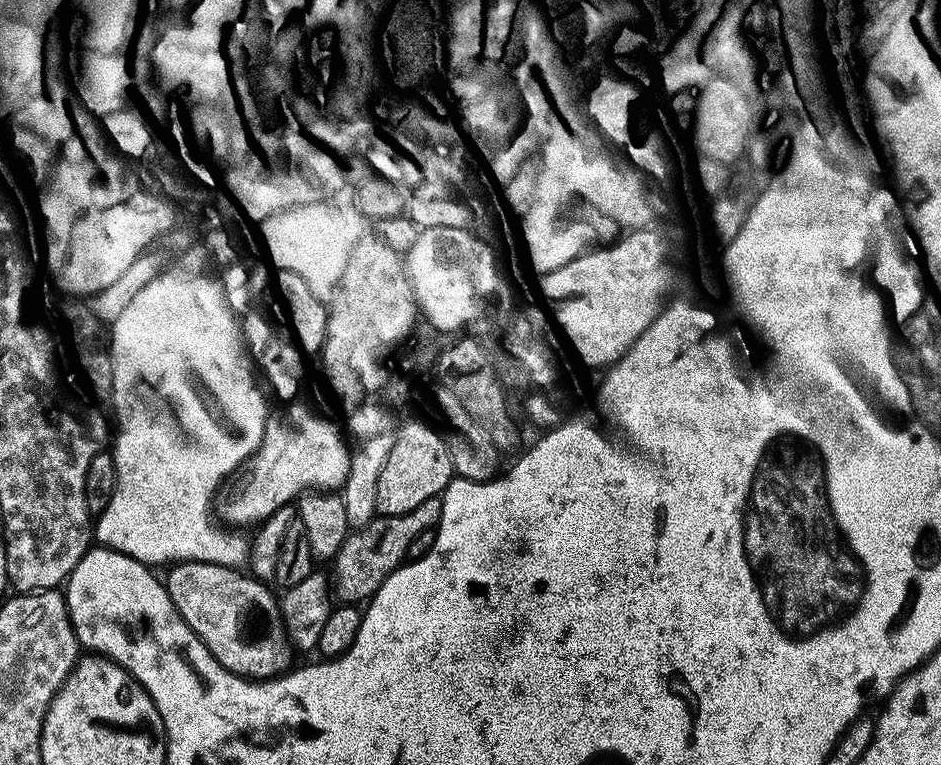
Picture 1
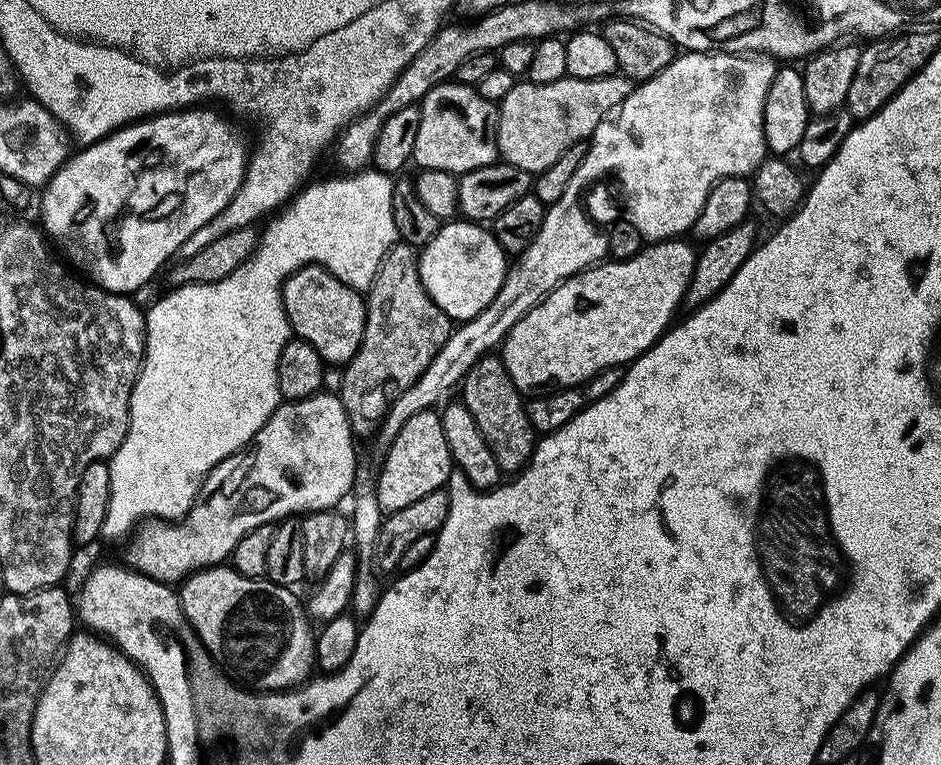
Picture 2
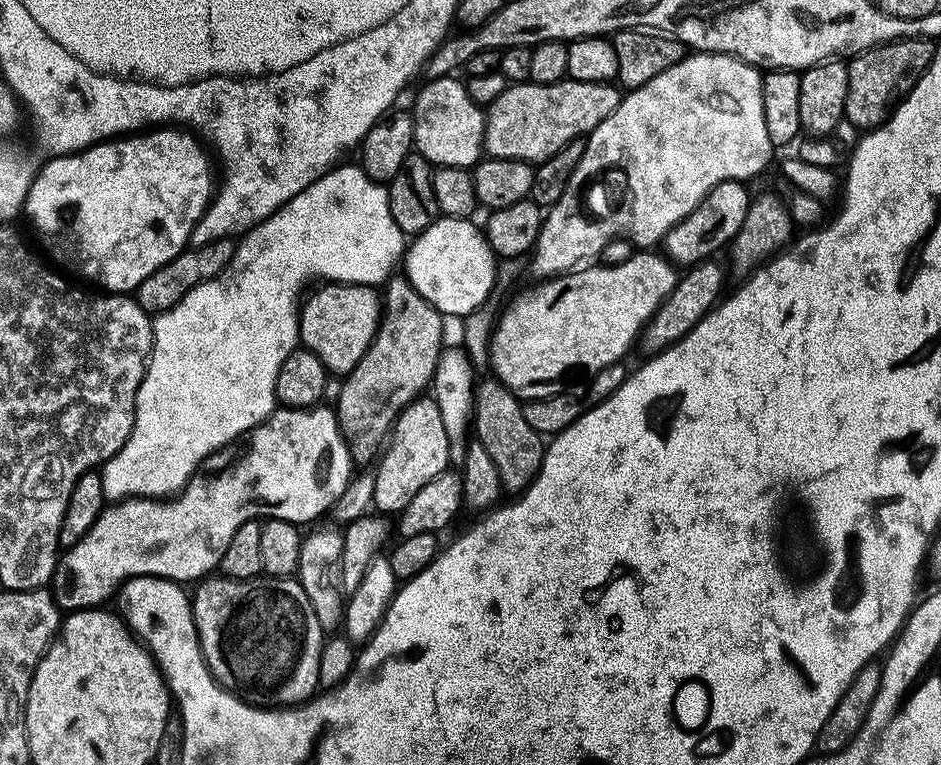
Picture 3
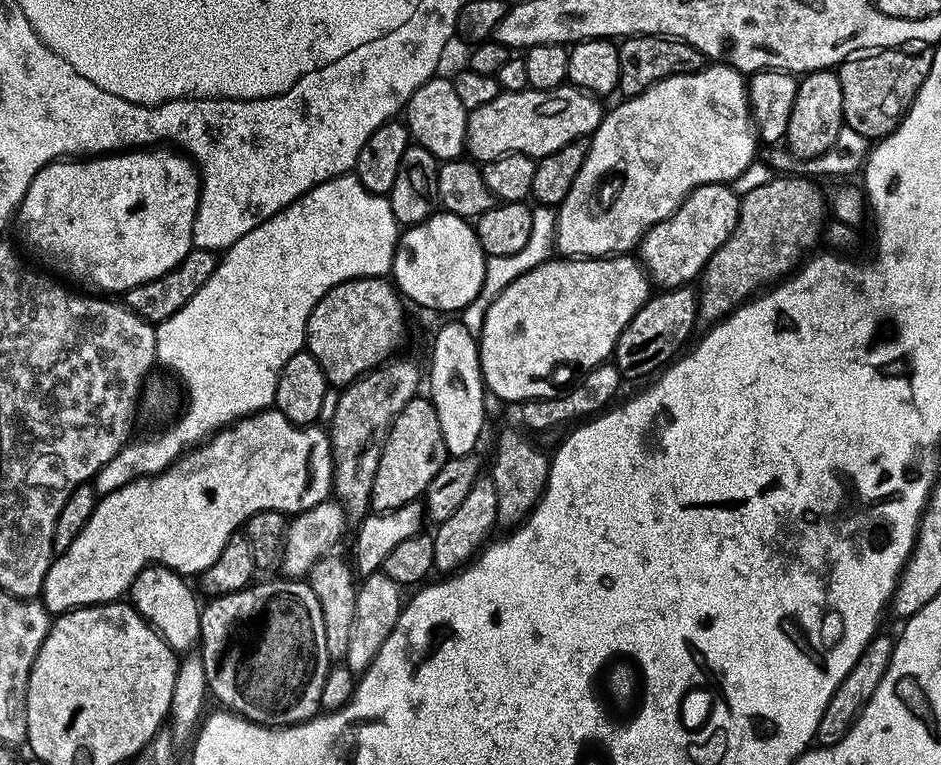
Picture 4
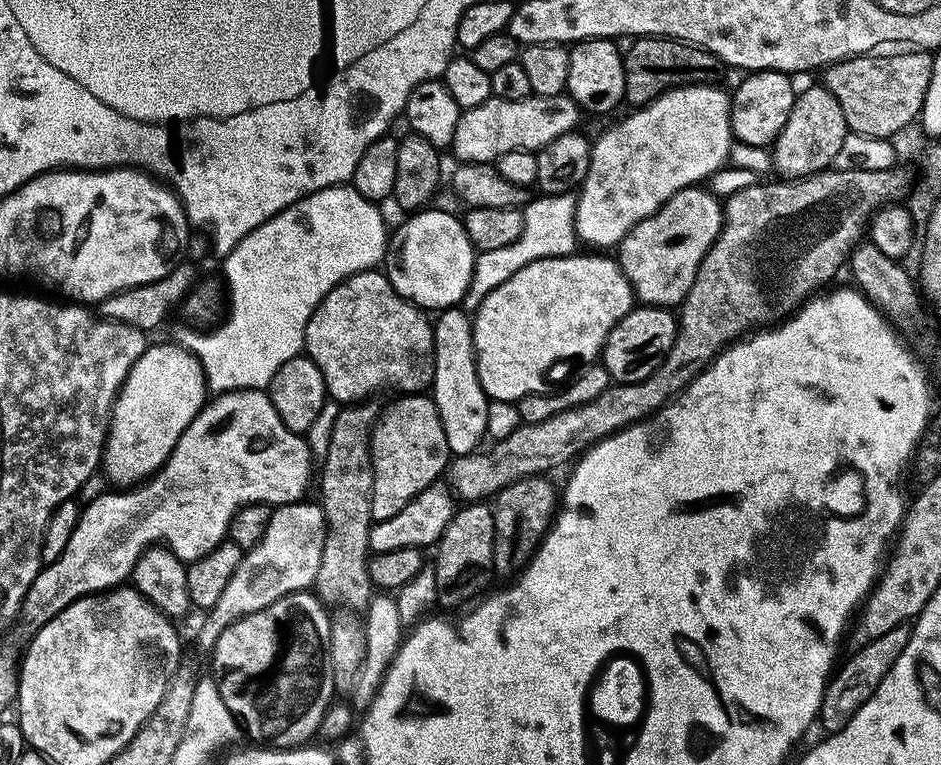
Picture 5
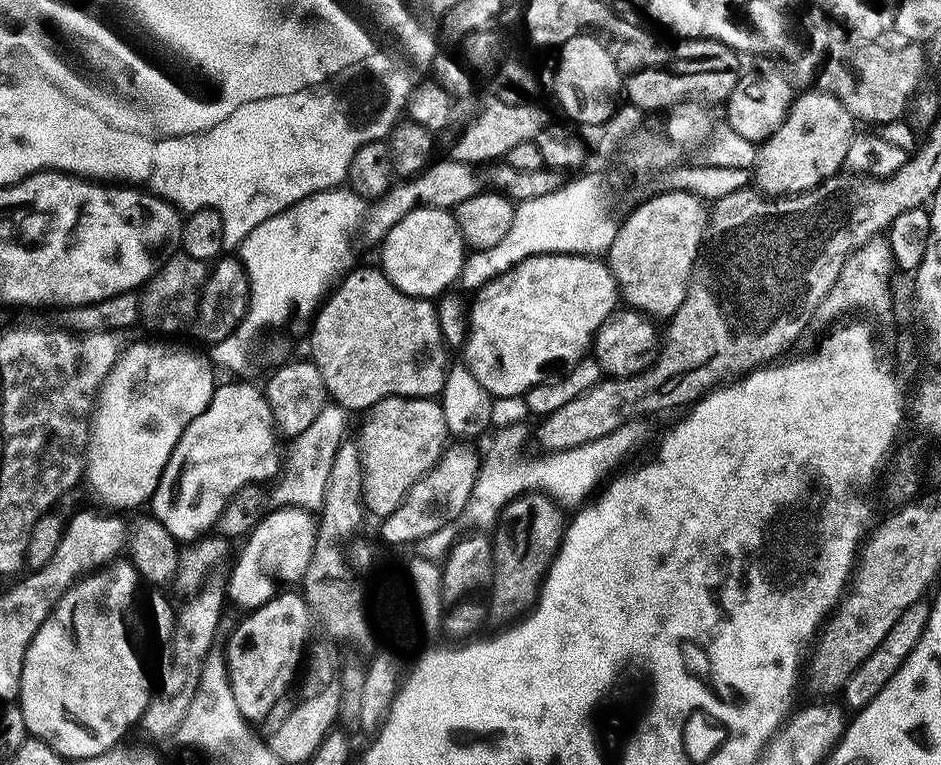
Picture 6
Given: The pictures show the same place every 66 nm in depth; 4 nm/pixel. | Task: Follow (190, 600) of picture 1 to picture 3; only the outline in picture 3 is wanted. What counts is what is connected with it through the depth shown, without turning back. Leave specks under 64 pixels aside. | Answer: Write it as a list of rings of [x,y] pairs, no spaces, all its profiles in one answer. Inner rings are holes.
[[[208,578],[195,589],[192,609],[200,635],[200,645],[212,677],[227,692],[235,692],[241,700],[253,708],[294,708],[307,704],[321,691],[319,670],[326,643],[326,633],[318,622],[310,598],[296,578],[259,580],[221,579],[217,586],[215,579]]]

